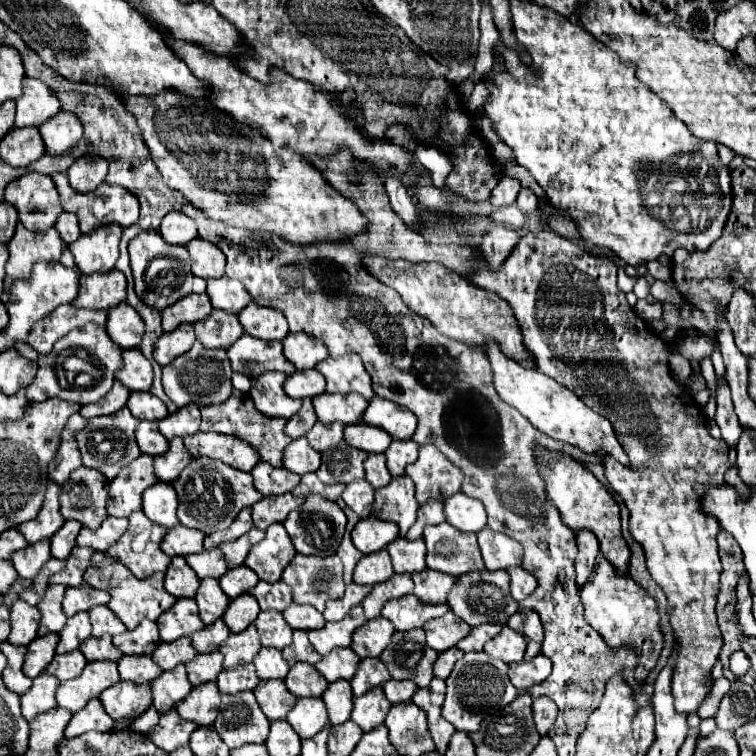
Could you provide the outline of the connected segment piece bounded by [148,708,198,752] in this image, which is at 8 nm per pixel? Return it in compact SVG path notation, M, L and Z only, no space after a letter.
M170 708L168 712L160 714L158 724L148 732L148 738L162 750L172 752L178 746L186 746L190 740L190 734L196 730L198 726L194 726L194 722L186 722L184 718L178 716L178 712L174 708Z

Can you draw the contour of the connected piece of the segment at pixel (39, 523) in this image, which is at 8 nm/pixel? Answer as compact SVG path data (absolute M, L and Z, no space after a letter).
M50 480L42 510L38 512L38 516L34 520L28 520L28 522L22 522L22 524L16 526L18 532L26 538L28 544L50 538L64 524L64 518L62 518L62 514L58 510L58 494L60 494L60 490L62 488L56 482Z

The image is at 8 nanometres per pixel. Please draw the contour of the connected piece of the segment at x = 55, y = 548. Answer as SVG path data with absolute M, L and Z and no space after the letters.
M66 520L66 524L50 538L52 544L52 556L66 560L70 556L70 550L76 546L76 536L80 532L82 524L76 520Z

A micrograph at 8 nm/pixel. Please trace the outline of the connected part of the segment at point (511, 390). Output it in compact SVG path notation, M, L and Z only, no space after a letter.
M486 342L486 352L488 352L488 360L492 364L492 370L494 370L496 392L512 408L516 408L524 418L528 418L528 422L536 430L544 432L546 436L550 436L554 440L572 444L572 446L580 448L584 454L612 456L622 466L630 464L626 452L622 450L620 442L616 440L612 424L604 416L600 416L594 410L590 410L572 390L566 390L564 386L560 386L556 380L552 380L544 372L540 372L538 368L526 370L518 362L514 362L512 358L506 358L500 352L500 348L498 348L496 342Z

